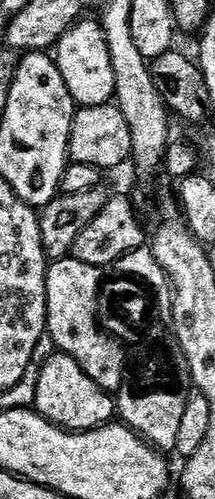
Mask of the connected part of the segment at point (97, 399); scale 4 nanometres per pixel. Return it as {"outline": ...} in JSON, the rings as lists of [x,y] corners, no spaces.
{"outline":[[[52,352],[44,362],[36,378],[36,403],[34,409],[46,420],[63,430],[93,430],[107,426],[117,417],[116,399],[109,391],[102,389],[69,354]]]}

